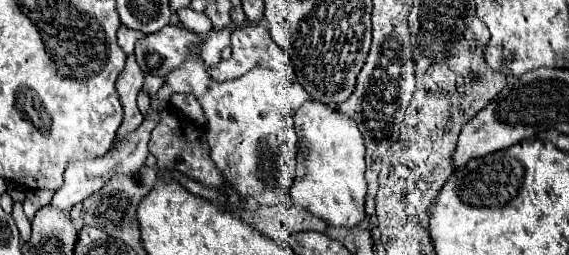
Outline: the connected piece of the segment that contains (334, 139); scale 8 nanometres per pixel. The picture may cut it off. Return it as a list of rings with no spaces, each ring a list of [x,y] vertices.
[[[307,101],[295,113],[295,127],[301,145],[301,165],[297,177],[289,188],[294,210],[299,207],[325,219],[335,227],[355,227],[365,217],[365,143],[357,123],[345,113],[327,107],[319,101]]]

